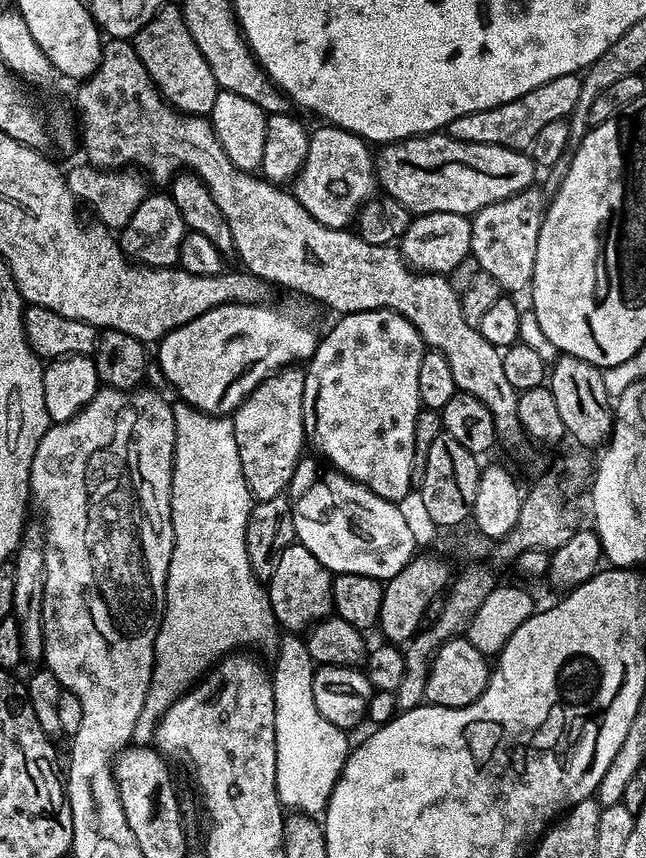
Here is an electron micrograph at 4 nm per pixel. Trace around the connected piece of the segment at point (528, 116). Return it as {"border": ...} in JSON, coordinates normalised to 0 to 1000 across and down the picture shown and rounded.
{"border":[[[889,84],[870,86],[870,91],[851,91],[851,96],[820,105],[820,110],[814,110],[805,117],[703,138],[703,142],[693,145],[692,157],[703,160],[709,166],[763,168],[779,172],[794,172],[797,177],[813,176],[847,145],[884,136],[895,119],[895,110],[901,110],[902,99],[902,92]]]}

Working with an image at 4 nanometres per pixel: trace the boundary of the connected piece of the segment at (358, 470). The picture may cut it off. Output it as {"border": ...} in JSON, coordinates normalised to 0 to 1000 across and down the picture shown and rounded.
{"border":[[[579,359],[559,364],[542,364],[525,369],[526,373],[508,388],[494,393],[489,407],[481,420],[475,421],[471,434],[471,502],[475,512],[497,527],[494,530],[512,544],[533,551],[540,559],[565,564],[587,580],[611,585],[625,585],[632,573],[639,572],[638,543],[644,540],[644,526],[641,524],[641,492],[653,478],[650,460],[647,459],[647,431],[659,409],[656,395],[647,389],[647,385],[622,366],[605,364],[601,359]]]}

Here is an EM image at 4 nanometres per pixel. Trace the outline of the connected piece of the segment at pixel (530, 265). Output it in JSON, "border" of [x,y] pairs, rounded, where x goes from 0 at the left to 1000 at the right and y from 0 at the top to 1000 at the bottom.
{"border":[[[825,217],[789,231],[777,231],[777,235],[765,235],[729,253],[729,302],[737,304],[741,316],[759,319],[759,324],[765,324],[765,329],[771,329],[782,341],[813,339],[824,330],[833,273],[844,246],[844,225],[834,218]]]}

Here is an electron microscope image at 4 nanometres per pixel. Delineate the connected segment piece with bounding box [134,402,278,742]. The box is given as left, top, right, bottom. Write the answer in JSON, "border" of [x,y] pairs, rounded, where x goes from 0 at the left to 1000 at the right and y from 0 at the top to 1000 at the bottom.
{"border":[[[274,470],[268,474],[272,498],[272,529],[266,534],[266,649],[260,661],[260,677],[254,689],[254,716],[241,747],[238,782],[229,797],[226,818],[211,843],[209,861],[229,865],[237,861],[241,844],[263,828],[263,823],[305,791],[342,767],[382,756],[382,751],[409,751],[430,741],[427,717],[415,700],[410,682],[390,668],[381,646],[381,613],[390,598],[390,572],[381,566],[375,538],[368,534],[368,515],[362,515],[362,497],[353,485],[322,485]]]}

